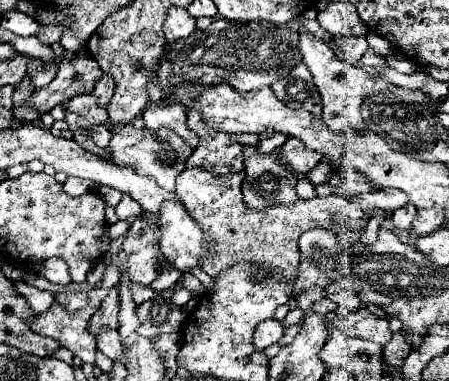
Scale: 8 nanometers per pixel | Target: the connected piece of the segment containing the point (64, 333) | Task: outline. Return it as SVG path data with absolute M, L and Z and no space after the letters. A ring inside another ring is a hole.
M91 289L91 291L89 291L89 303L87 303L83 309L75 311L75 313L67 313L61 303L53 301L47 311L35 315L35 317L29 321L29 327L31 327L31 331L35 331L37 335L57 339L63 347L67 347L67 349L69 349L75 357L79 357L83 363L95 365L95 351L97 351L97 349L95 349L95 337L89 333L89 321L91 321L91 317L93 317L93 313L99 309L99 305L101 305L101 301L103 301L103 297L105 297L107 293L109 293L109 289Z

